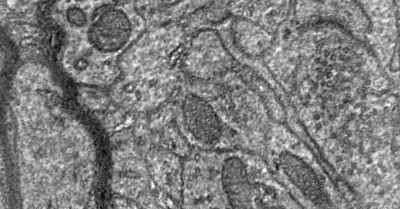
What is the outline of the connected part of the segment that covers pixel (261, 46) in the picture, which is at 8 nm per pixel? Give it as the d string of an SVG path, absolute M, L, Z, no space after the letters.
M236 19L232 30L236 45L251 57L262 56L274 39L274 33L245 19Z

